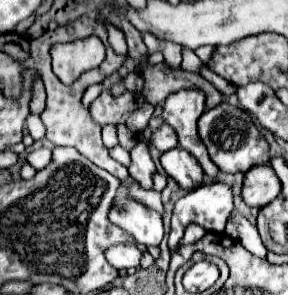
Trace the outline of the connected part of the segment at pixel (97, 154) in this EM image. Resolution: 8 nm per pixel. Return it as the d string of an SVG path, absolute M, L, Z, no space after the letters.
M82 16L82 18L74 20L74 24L68 24L66 28L68 28L68 40L72 40L72 38L84 38L84 36L104 36L104 44L106 44L106 50L108 50L108 58L104 60L104 64L102 64L100 68L90 70L88 74L82 74L82 76L76 80L76 84L64 86L64 84L56 78L56 74L52 72L52 68L50 68L50 54L48 54L48 50L50 50L52 44L62 42L58 30L48 30L48 32L44 32L42 36L38 36L38 38L34 38L34 40L30 42L30 46L32 46L32 56L26 60L26 66L28 66L28 68L36 68L36 70L40 72L40 76L42 76L42 80L44 80L44 86L46 86L46 94L48 94L48 98L46 98L46 110L40 114L40 118L42 118L42 122L44 122L44 126L46 126L46 138L48 138L50 142L54 142L56 146L72 146L72 148L76 148L82 156L86 156L86 158L88 158L90 162L94 162L98 168L104 168L104 170L108 170L110 174L118 176L120 180L126 180L126 178L130 178L128 170L126 170L122 164L118 164L118 162L108 154L108 148L102 144L102 138L100 138L100 126L96 126L96 124L92 122L90 114L88 114L88 112L82 108L82 104L80 104L80 98L82 98L84 90L86 90L88 86L92 86L92 84L102 82L102 80L108 78L112 72L116 72L116 70L124 64L126 56L114 54L114 50L112 50L110 44L108 44L108 36L106 36L104 24L100 24L100 22L96 22L96 20L88 18L88 16Z

